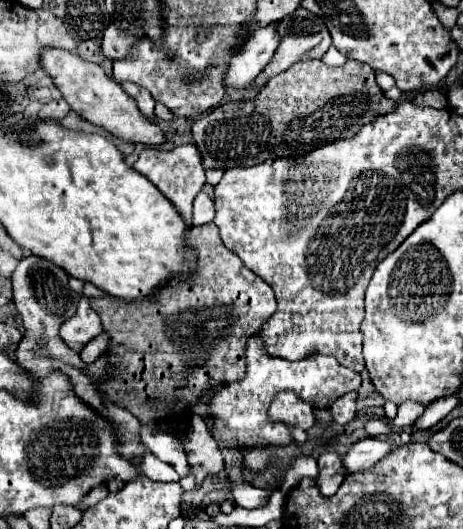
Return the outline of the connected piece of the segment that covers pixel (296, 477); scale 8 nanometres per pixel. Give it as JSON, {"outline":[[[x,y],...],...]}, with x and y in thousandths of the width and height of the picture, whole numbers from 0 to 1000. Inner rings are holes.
{"outline":[[[650,862],[650,866],[641,866],[641,870],[633,873],[629,888],[620,892],[620,900],[616,900],[611,915],[607,915],[607,930],[620,934],[629,922],[641,919],[641,911],[646,911],[650,904],[667,900],[667,904],[680,907],[685,896],[689,896],[689,888],[685,888],[685,873],[680,873],[680,866],[672,866],[672,862]]]}

